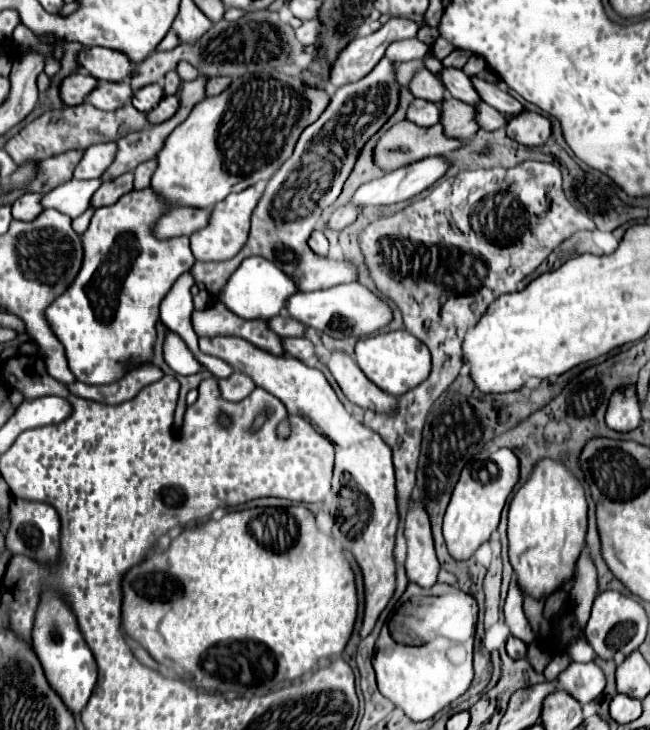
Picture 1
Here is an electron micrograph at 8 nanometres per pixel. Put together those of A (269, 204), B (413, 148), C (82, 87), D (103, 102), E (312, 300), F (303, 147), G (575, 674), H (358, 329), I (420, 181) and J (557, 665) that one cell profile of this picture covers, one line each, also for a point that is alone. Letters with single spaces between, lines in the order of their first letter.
A F
B
C
D
E H
G
I
J

